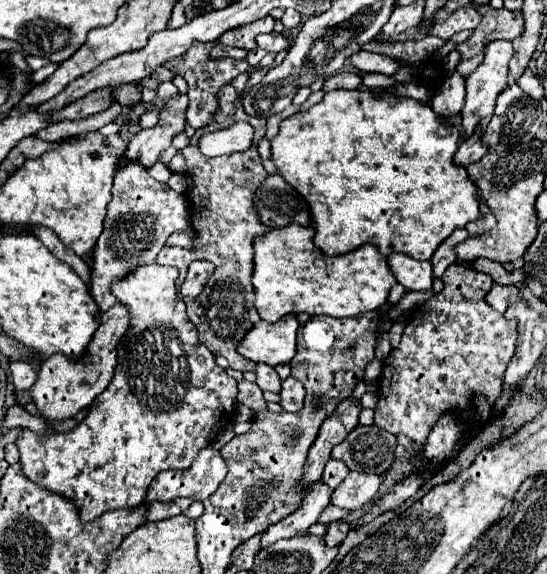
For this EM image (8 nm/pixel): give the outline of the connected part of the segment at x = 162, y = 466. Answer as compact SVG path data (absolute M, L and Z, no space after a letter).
M152 263L152 265L144 265L140 269L134 269L132 273L128 273L128 277L124 277L124 281L118 281L116 285L112 285L112 293L118 297L118 301L130 307L132 319L130 319L128 333L122 337L122 341L118 345L118 365L116 365L116 373L114 373L110 385L106 387L106 391L102 391L102 395L98 395L94 399L94 403L90 405L88 417L78 427L74 427L70 433L60 433L60 435L52 435L52 437L44 439L44 437L40 437L40 435L36 435L36 433L26 429L20 435L20 439L16 441L16 445L20 449L22 469L28 475L28 479L34 481L42 489L48 489L52 493L68 497L68 501L72 501L76 505L82 521L96 521L98 517L102 517L108 511L114 511L114 509L134 509L134 507L142 505L144 499L146 499L148 485L152 483L152 479L160 471L166 471L166 469L188 469L194 463L196 455L216 439L216 435L222 429L222 425L228 425L232 421L234 413L236 413L236 395L238 395L236 379L228 377L226 369L218 367L214 363L214 355L200 343L196 327L192 325L192 321L186 315L186 303L178 297L176 279L178 279L178 269L162 267L158 263Z

